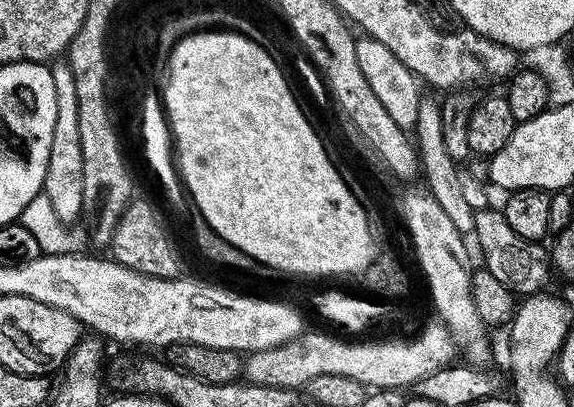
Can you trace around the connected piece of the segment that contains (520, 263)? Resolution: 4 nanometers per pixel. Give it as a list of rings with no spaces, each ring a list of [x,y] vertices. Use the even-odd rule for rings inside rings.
[[[495,207],[476,210],[474,238],[480,244],[480,253],[484,256],[483,268],[488,269],[499,282],[515,295],[527,295],[541,292],[550,274],[550,253],[539,241],[522,239],[518,231],[513,231],[506,223],[506,215]]]

